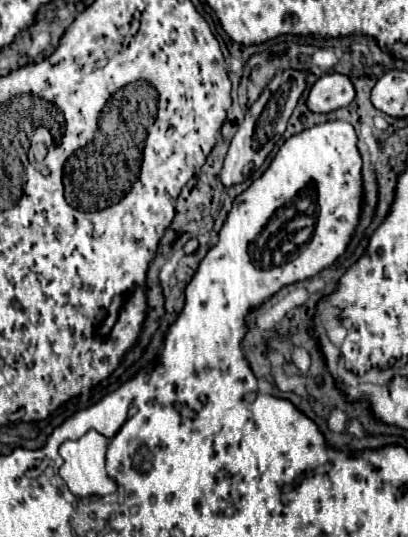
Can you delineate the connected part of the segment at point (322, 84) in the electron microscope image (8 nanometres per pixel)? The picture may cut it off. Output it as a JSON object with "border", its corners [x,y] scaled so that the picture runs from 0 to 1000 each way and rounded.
{"border":[[[801,136],[777,147],[752,181],[752,199],[767,210],[811,210],[850,199],[870,181],[860,151],[836,136]]]}

